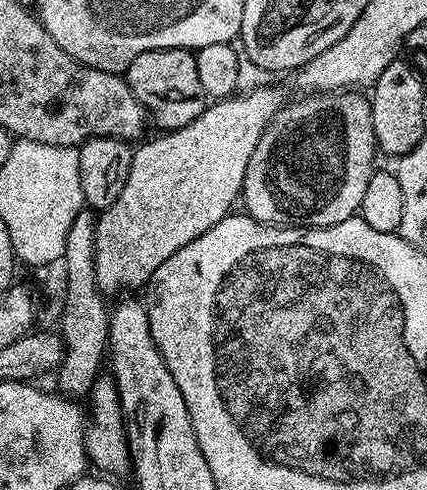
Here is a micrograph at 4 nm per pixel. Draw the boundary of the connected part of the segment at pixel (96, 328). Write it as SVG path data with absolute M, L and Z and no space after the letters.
M84 208L69 224L69 236L65 236L65 252L62 260L66 263L68 272L68 292L64 299L64 312L60 316L57 333L63 338L63 359L57 371L59 377L58 393L72 399L83 400L90 395L96 378L100 377L105 366L105 355L108 353L107 337L109 336L109 306L106 306L104 295L95 284L95 224L97 218L90 209Z

